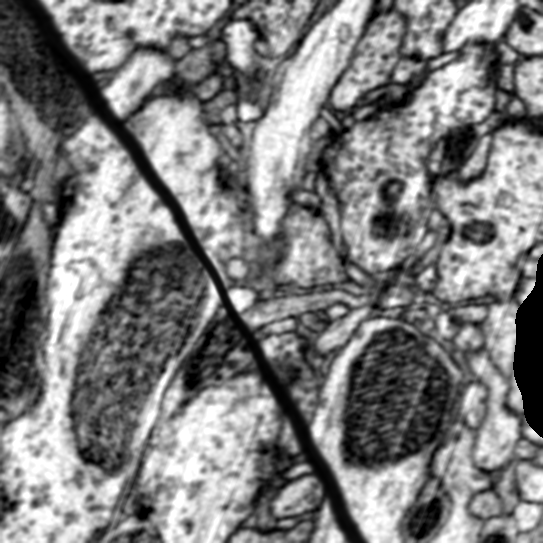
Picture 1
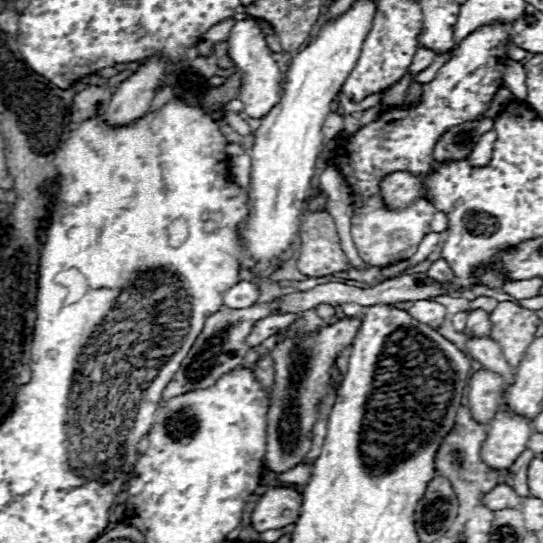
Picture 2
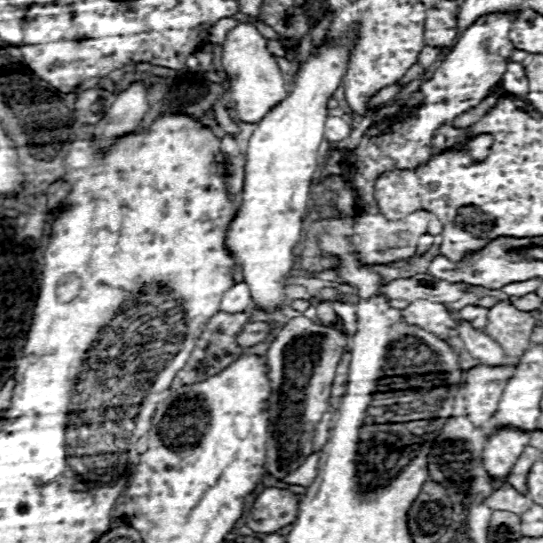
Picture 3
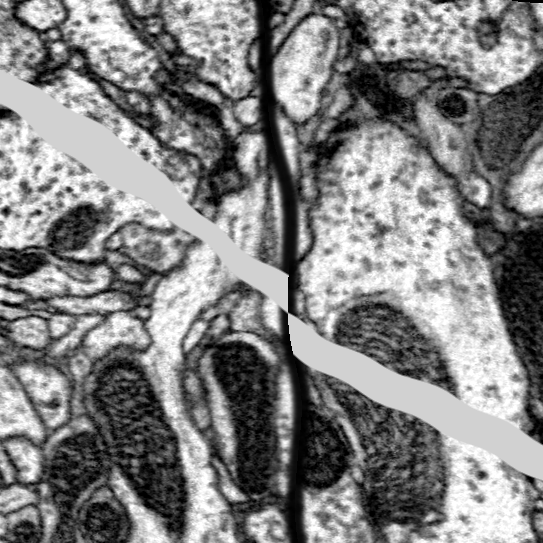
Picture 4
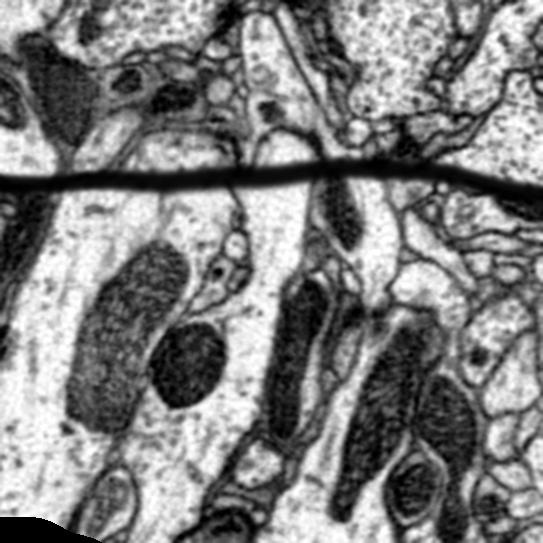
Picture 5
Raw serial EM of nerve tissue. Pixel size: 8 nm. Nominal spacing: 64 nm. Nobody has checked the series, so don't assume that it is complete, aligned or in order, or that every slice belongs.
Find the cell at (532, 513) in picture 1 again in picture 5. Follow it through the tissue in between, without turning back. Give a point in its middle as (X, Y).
(525, 504)

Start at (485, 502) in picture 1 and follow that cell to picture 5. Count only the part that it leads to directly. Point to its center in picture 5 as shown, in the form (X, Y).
(514, 475)

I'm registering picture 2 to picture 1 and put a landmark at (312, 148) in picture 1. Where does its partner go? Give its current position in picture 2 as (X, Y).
(322, 142)

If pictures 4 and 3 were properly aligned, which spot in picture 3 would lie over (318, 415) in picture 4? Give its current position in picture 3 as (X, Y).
(181, 388)

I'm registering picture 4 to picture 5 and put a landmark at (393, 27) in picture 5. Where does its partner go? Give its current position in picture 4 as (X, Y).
(224, 6)

